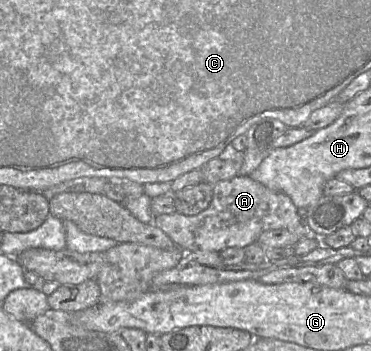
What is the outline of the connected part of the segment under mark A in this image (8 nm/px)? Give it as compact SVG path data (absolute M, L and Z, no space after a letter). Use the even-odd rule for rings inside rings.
M241 175L215 183L208 208L199 214L161 214L153 217L152 224L184 252L220 252L229 247L244 249L257 242L263 232L274 229L307 234L304 217L288 195L272 191L249 176Z

